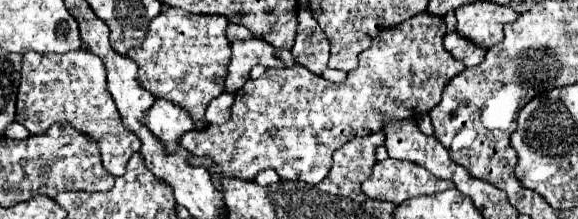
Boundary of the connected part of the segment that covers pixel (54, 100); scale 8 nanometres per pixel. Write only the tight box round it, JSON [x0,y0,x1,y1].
[17,50,139,176]

